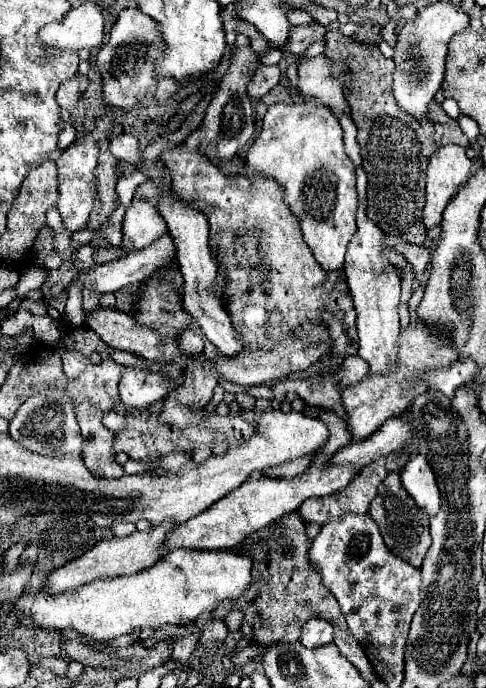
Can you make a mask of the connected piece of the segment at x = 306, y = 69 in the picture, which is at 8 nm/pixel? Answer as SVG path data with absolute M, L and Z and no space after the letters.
M324 56L310 58L298 66L298 90L302 96L314 96L322 100L328 108L350 112L342 84L330 74L330 64L324 60Z

